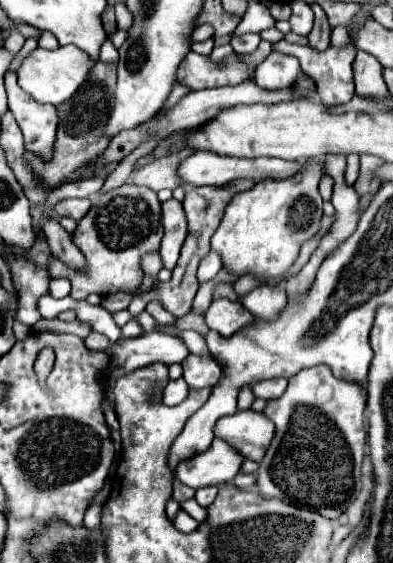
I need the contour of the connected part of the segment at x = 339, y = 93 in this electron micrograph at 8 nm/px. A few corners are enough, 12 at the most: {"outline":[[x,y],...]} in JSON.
{"outline":[[279,41],[315,83],[321,103],[337,107],[355,95],[355,45],[311,47]]}

